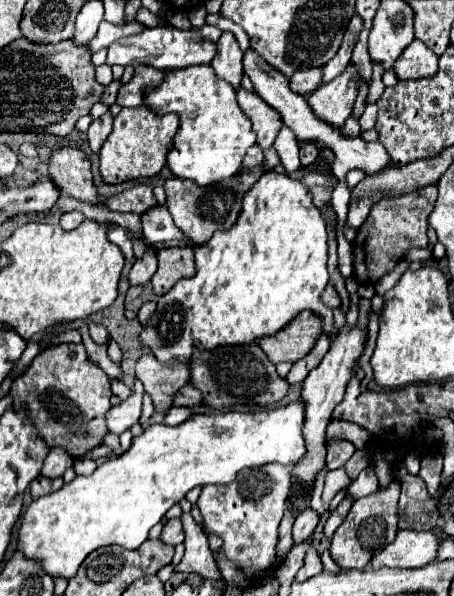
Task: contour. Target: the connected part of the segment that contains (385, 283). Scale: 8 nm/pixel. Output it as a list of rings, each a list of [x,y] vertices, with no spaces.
[[[404,260],[404,262],[400,262],[400,266],[396,266],[396,270],[392,270],[392,274],[380,278],[380,282],[376,284],[376,294],[384,294],[384,292],[388,292],[388,290],[400,280],[400,276],[406,272],[406,268],[408,268],[408,262]]]

